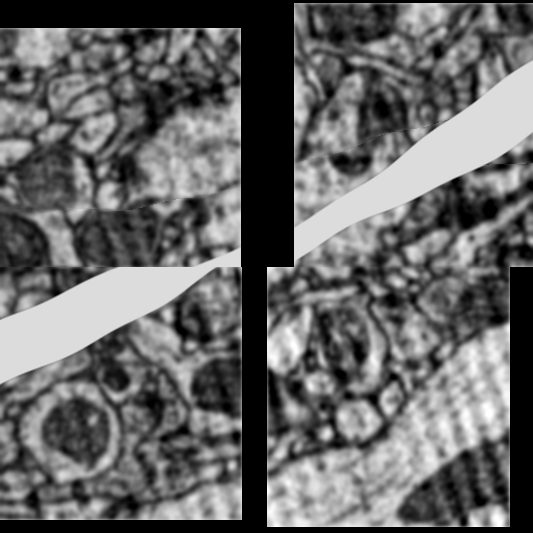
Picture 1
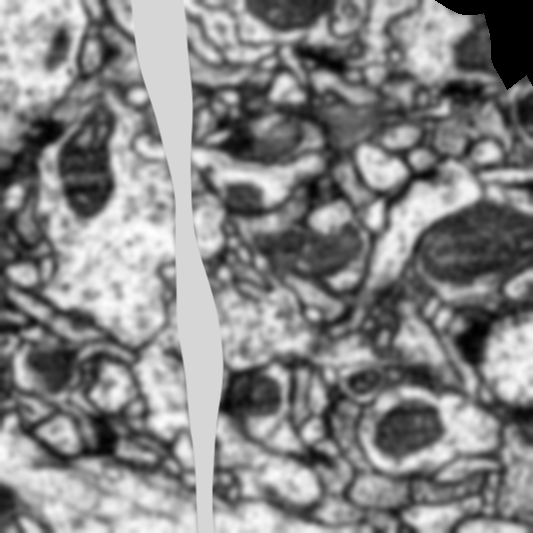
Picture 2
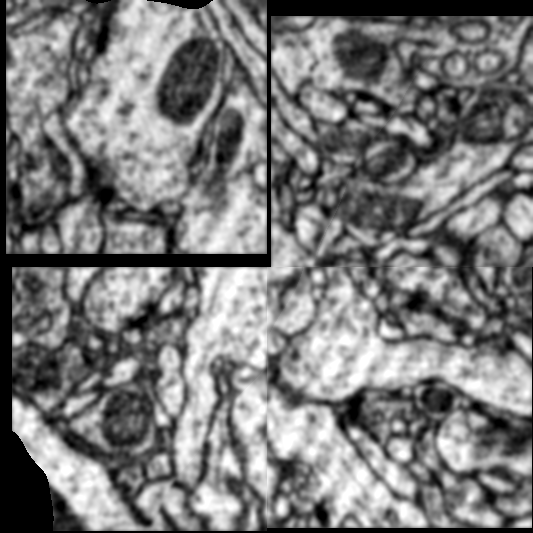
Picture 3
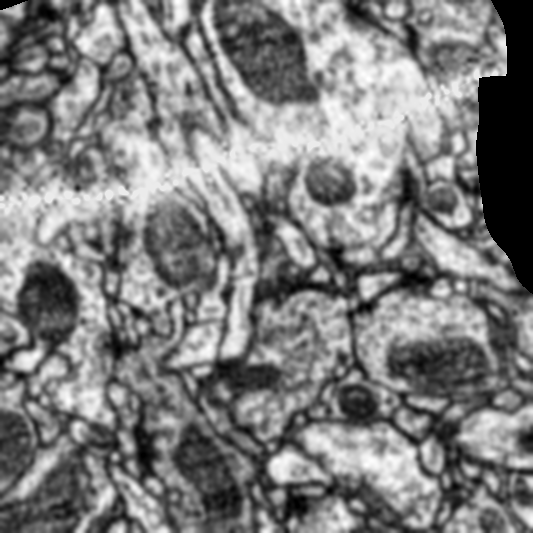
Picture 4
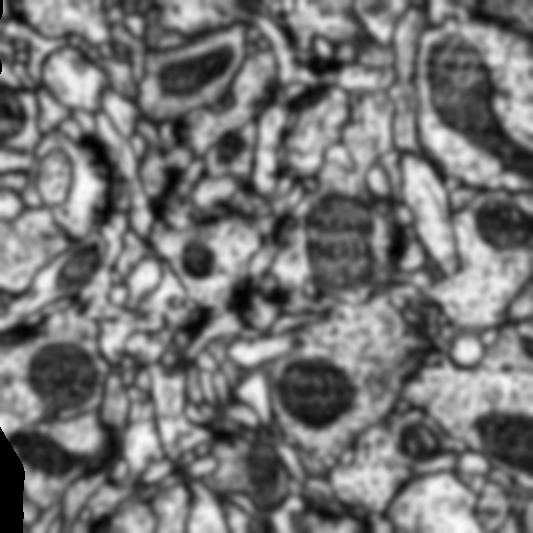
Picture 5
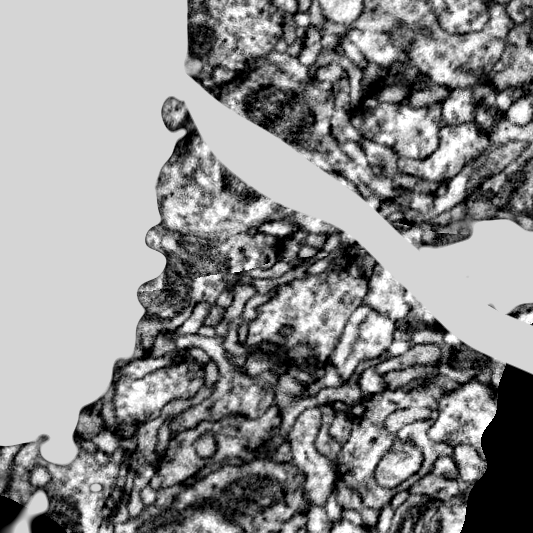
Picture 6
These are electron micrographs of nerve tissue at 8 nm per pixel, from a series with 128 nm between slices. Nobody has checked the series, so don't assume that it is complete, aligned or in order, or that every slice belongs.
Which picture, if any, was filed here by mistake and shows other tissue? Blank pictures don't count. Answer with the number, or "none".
none

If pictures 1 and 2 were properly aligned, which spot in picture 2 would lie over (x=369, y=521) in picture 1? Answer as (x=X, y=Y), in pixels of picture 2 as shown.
(x=74, y=517)

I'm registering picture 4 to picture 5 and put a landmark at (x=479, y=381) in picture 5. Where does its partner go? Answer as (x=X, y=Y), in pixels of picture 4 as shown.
(x=388, y=325)

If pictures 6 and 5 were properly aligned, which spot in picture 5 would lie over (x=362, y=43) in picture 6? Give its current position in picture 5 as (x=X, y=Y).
(x=264, y=494)

